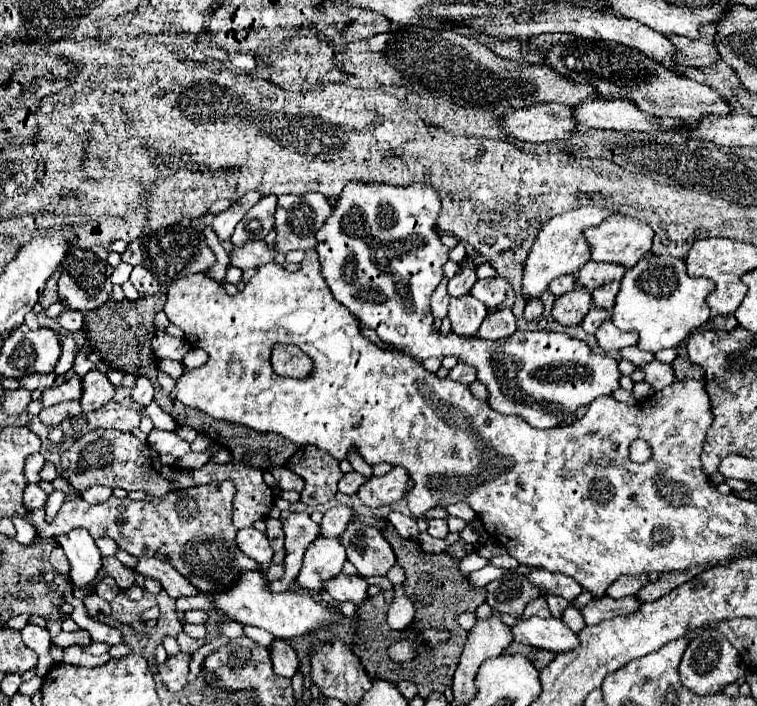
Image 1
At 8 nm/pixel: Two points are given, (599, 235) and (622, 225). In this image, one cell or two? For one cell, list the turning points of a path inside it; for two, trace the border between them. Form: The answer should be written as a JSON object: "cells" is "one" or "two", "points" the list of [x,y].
{"cells":"one","points":[[610,229]]}

